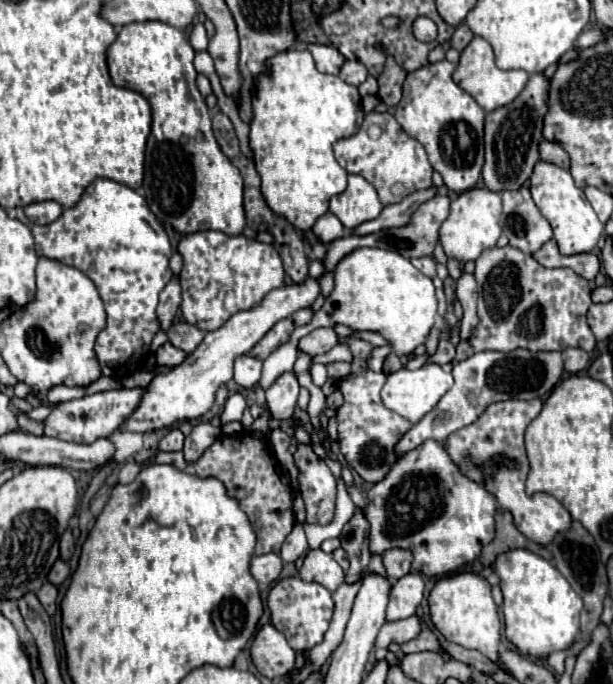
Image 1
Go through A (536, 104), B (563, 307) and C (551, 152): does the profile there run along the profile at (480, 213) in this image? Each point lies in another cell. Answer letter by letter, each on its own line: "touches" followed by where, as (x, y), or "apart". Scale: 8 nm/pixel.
A: touches (490, 190)
B: touches (483, 252)
C: apart

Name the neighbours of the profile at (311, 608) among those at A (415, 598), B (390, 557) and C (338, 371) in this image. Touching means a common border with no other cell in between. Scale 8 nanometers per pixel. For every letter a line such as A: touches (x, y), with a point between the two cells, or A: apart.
A: apart
B: apart
C: apart

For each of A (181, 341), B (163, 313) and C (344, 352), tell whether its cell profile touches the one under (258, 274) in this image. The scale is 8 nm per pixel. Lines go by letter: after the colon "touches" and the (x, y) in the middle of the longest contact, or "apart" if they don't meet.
A: touches (193, 325)
B: touches (181, 293)
C: apart

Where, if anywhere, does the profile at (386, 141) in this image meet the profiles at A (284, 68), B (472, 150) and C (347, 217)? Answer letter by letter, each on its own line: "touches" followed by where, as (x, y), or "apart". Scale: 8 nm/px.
A: touches (344, 138)
B: touches (415, 139)
C: touches (370, 184)

